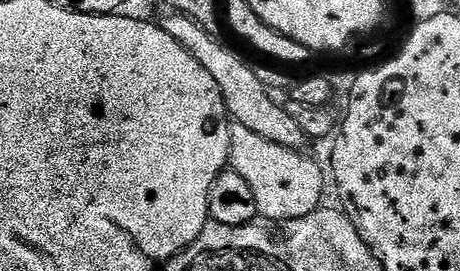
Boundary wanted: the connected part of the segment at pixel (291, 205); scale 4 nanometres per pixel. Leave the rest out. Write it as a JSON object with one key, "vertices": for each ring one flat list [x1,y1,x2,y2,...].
{"vertices":[[230,121,229,131,231,132,231,148,229,149,229,166,239,176,243,176,243,181,251,188,255,195,255,208,258,215,266,222,290,222,299,220,303,216,311,216,311,212,322,209,321,197,325,194,325,182,327,186,327,174,321,171,321,166,313,158,308,158,308,153,292,150,283,144,271,144,271,140,263,140,263,136,258,136,243,124]]}

